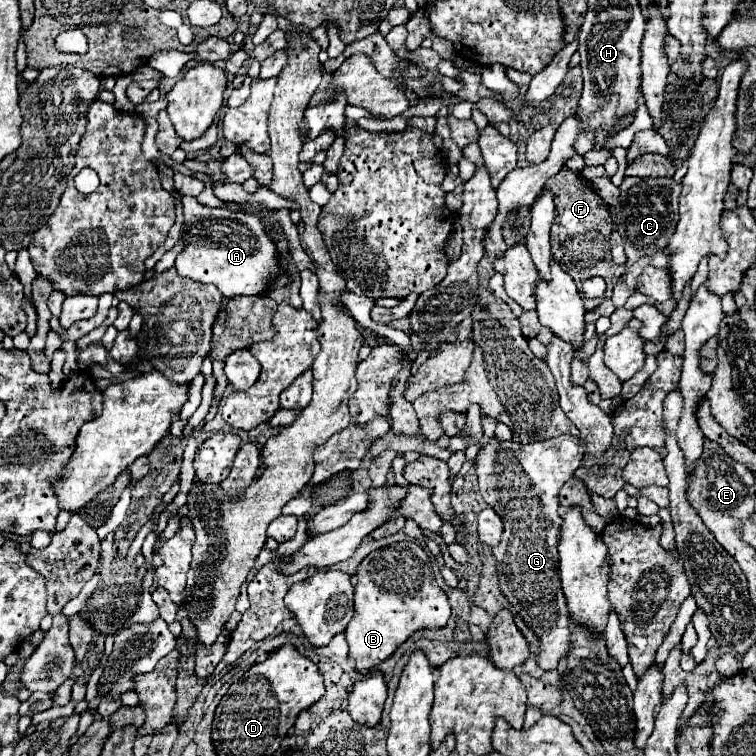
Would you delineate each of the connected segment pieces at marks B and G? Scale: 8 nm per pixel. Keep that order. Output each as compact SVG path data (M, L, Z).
M396 542L368 554L356 572L354 616L344 632L360 674L390 658L414 632L444 628L450 618L446 594L438 588L428 552L416 542Z
M562 434L552 440L540 440L536 444L516 444L516 442L496 442L492 438L478 454L476 462L476 476L478 476L478 486L484 502L494 508L494 512L502 518L504 522L504 532L502 540L498 546L492 548L492 554L496 558L496 572L498 572L498 582L500 590L506 596L506 600L512 604L512 614L520 616L528 628L534 630L534 634L540 640L540 650L536 654L536 662L542 670L550 672L558 668L558 662L566 658L568 648L570 648L570 614L566 608L566 598L562 594L560 586L560 574L558 574L558 548L556 544L560 542L560 520L562 516L558 514L560 502L558 494L564 482L568 482L576 468L580 466L584 458L584 444L572 434Z

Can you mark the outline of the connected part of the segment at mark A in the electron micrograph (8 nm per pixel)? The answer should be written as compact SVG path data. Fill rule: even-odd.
M182 196L182 206L186 218L182 228L186 248L176 258L176 270L180 276L214 284L226 298L238 294L264 294L268 280L272 280L272 284L284 284L284 272L280 272L280 260L276 260L276 244L272 244L272 238L256 216L248 212L230 212L226 208L208 208L198 204L194 196Z

